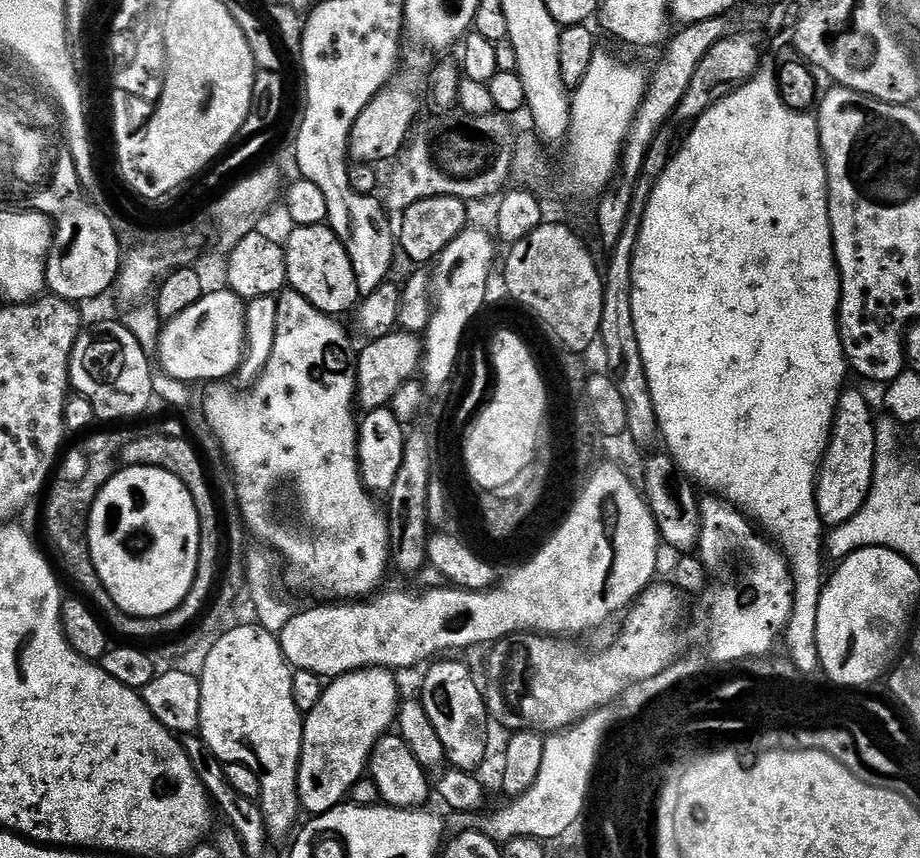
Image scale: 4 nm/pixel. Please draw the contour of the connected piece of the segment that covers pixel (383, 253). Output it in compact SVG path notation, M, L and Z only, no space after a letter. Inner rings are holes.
M347 170L341 171L335 177L335 185L332 187L331 193L326 194L326 210L328 211L326 223L332 233L342 242L346 254L350 254L350 266L354 266L354 282L358 282L361 297L374 294L386 283L389 279L388 274L392 270L392 259L398 256L398 241L394 235L394 224L388 221L389 213L382 203L381 197L380 200L378 197L379 195L376 194L367 196L354 190L354 186L350 186L350 174Z

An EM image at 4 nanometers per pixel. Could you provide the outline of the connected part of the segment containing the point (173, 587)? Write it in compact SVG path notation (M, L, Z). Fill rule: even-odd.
M126 468L113 472L88 515L88 545L102 586L128 616L161 616L190 594L200 558L200 519L190 490L174 474L160 468Z

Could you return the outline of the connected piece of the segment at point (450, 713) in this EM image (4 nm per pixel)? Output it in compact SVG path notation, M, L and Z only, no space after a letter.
M440 658L427 665L424 681L418 685L418 699L424 704L426 714L430 714L438 738L442 738L447 763L453 769L475 773L488 752L490 717L477 677L475 680L466 665L452 659L456 658Z

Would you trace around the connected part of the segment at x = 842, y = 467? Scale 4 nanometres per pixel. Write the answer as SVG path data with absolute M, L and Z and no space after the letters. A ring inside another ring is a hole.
M845 387L838 398L832 433L816 474L816 505L821 525L829 529L848 522L862 510L876 469L876 421L868 400L856 388Z

